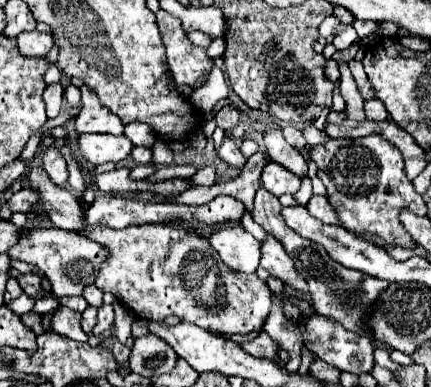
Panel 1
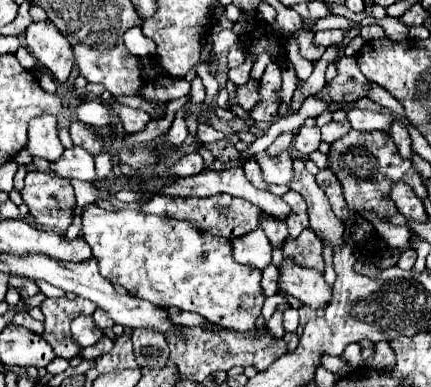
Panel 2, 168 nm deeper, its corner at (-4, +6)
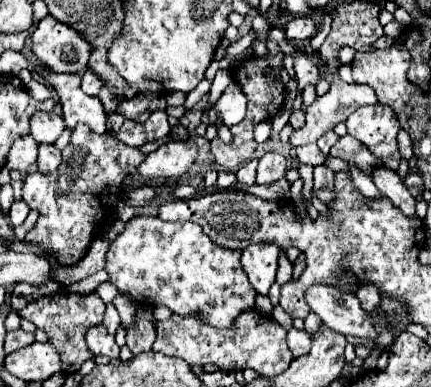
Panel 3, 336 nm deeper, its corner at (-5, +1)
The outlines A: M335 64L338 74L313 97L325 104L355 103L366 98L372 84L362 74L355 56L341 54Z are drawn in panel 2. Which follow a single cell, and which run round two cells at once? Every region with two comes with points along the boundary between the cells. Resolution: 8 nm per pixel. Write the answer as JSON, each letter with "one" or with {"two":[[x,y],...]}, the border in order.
{"A":"one"}

